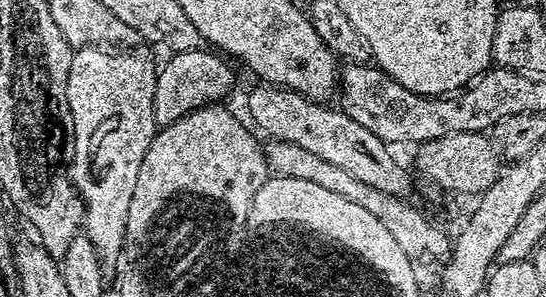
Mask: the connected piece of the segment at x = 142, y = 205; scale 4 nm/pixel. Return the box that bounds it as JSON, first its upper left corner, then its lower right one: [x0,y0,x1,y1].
[124,105,269,254]

